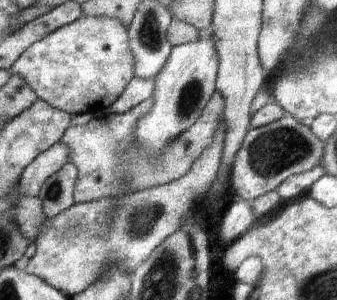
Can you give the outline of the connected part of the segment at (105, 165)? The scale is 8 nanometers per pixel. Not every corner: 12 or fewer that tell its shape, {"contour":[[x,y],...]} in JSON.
{"contour":[[217,90],[192,127],[145,151],[131,112],[72,126],[77,203],[187,175],[223,120]]}

